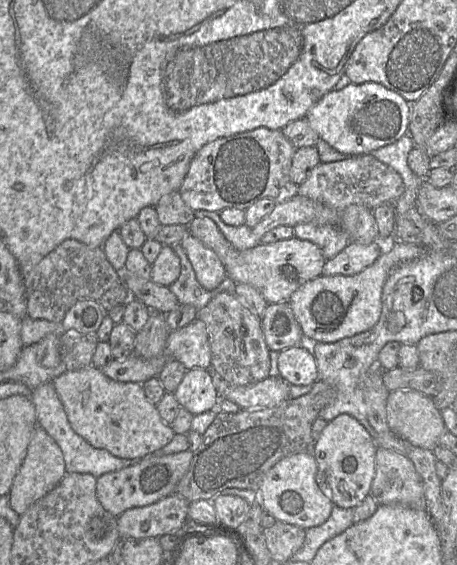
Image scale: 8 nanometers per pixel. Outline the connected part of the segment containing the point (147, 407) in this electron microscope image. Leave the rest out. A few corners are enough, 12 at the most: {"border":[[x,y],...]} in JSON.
{"border":[[93,365],[52,384],[72,429],[142,459],[175,435],[142,384]]}

